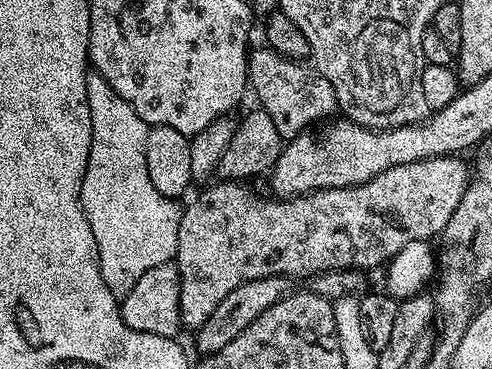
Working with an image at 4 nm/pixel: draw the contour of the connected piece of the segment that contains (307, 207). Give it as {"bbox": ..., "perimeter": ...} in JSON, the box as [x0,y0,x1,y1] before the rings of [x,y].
{"bbox":[174,156,470,328],"perimeter":[[[441,156],[438,158],[425,158],[423,162],[411,162],[410,164],[402,164],[401,166],[395,166],[394,168],[386,168],[386,172],[382,172],[378,176],[374,176],[370,180],[366,180],[362,184],[358,184],[357,186],[339,186],[338,188],[330,188],[329,190],[313,190],[307,194],[301,194],[294,198],[285,198],[283,200],[275,197],[275,196],[267,196],[268,198],[259,198],[258,195],[255,194],[254,191],[251,190],[251,185],[241,184],[239,182],[230,182],[227,180],[217,181],[215,184],[217,186],[209,185],[207,188],[209,190],[204,190],[200,195],[197,196],[196,199],[193,200],[189,206],[185,205],[183,207],[180,223],[178,224],[178,244],[176,245],[176,257],[174,259],[175,266],[177,268],[177,276],[180,278],[180,320],[181,323],[185,327],[195,328],[200,326],[202,323],[207,320],[210,316],[210,312],[214,312],[214,308],[218,308],[218,304],[222,304],[222,300],[226,300],[226,296],[233,290],[234,288],[238,288],[238,284],[246,284],[246,280],[258,280],[259,278],[265,278],[266,276],[278,276],[279,274],[283,274],[284,277],[290,278],[293,280],[299,280],[300,277],[305,274],[305,276],[311,276],[313,274],[321,274],[323,270],[350,270],[355,268],[357,271],[365,272],[364,270],[368,270],[371,266],[380,266],[383,267],[385,264],[391,262],[392,257],[394,257],[398,252],[402,252],[402,248],[406,248],[406,244],[414,244],[415,242],[427,242],[429,240],[435,239],[436,237],[443,235],[444,229],[446,228],[446,224],[450,220],[450,216],[454,216],[454,208],[458,208],[458,204],[462,200],[462,196],[466,192],[468,188],[468,183],[470,181],[470,166],[463,162],[463,157],[460,156]]]}

